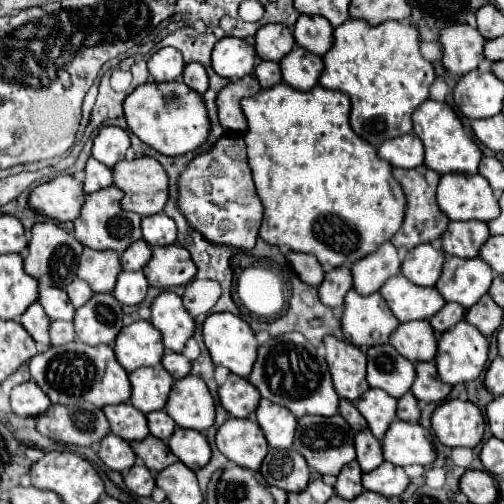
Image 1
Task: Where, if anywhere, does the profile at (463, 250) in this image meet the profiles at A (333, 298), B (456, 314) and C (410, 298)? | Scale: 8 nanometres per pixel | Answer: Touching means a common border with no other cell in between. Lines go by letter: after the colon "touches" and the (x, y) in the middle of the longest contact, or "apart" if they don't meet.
A: apart
B: apart
C: apart

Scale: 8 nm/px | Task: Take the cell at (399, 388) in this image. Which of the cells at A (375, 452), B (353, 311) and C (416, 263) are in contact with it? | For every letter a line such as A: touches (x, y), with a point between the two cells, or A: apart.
A: apart
B: touches (379, 344)
C: apart

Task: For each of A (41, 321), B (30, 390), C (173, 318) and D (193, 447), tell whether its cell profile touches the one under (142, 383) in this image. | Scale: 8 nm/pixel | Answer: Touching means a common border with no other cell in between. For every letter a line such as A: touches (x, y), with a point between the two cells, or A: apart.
A: apart
B: apart
C: apart
D: apart

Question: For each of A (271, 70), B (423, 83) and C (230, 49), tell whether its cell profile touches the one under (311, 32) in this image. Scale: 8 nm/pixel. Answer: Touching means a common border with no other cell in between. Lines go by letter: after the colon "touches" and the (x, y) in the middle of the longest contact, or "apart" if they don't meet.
A: apart
B: touches (332, 42)
C: apart

